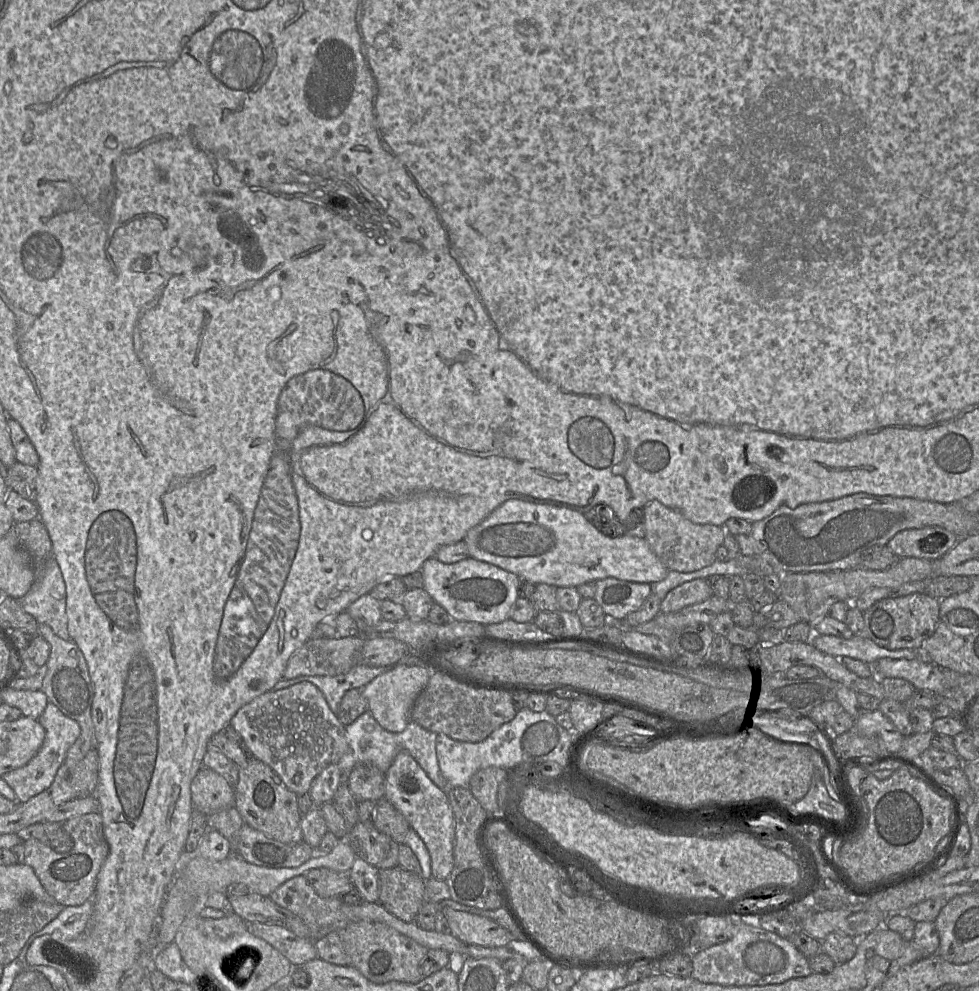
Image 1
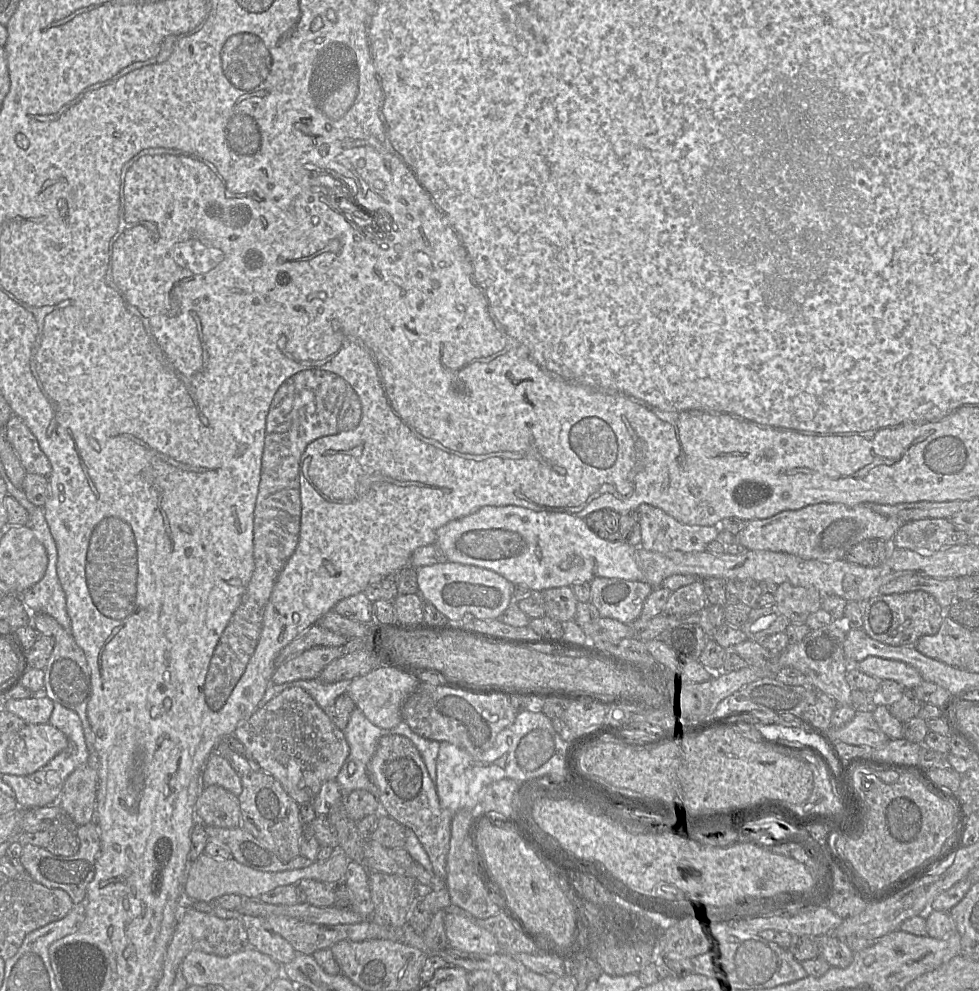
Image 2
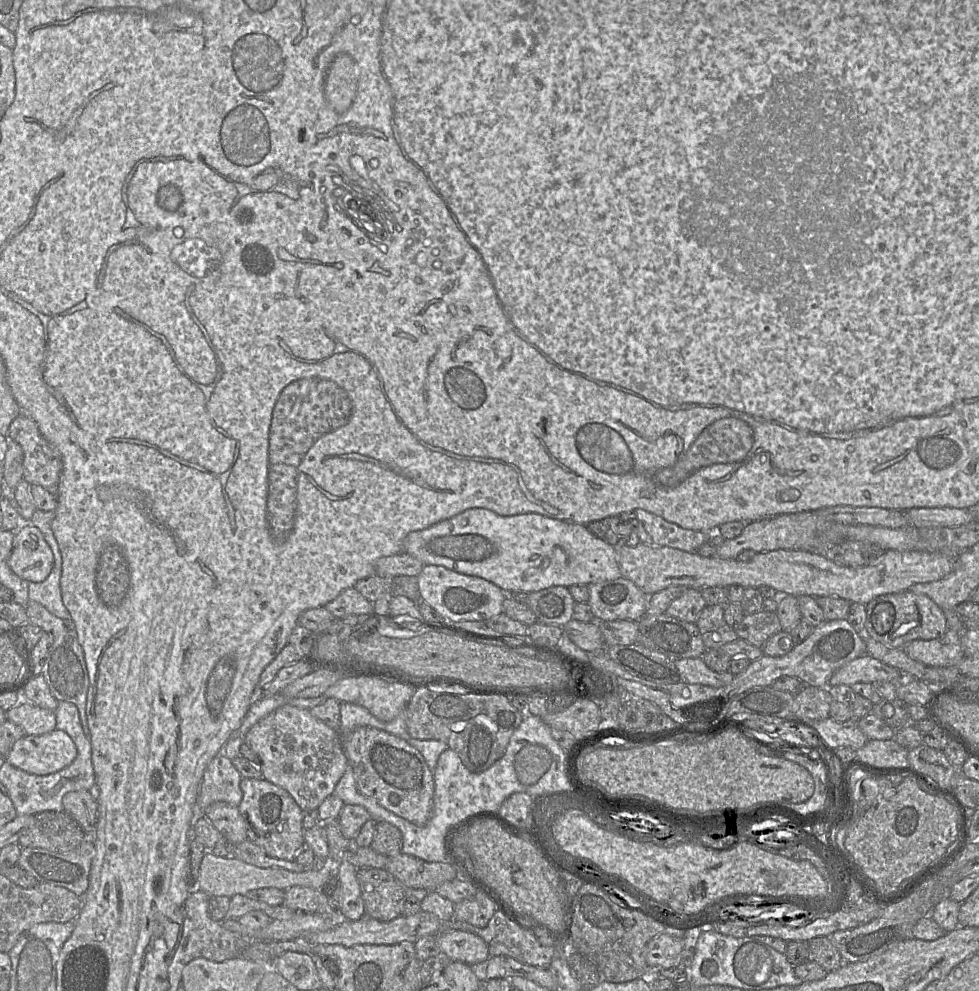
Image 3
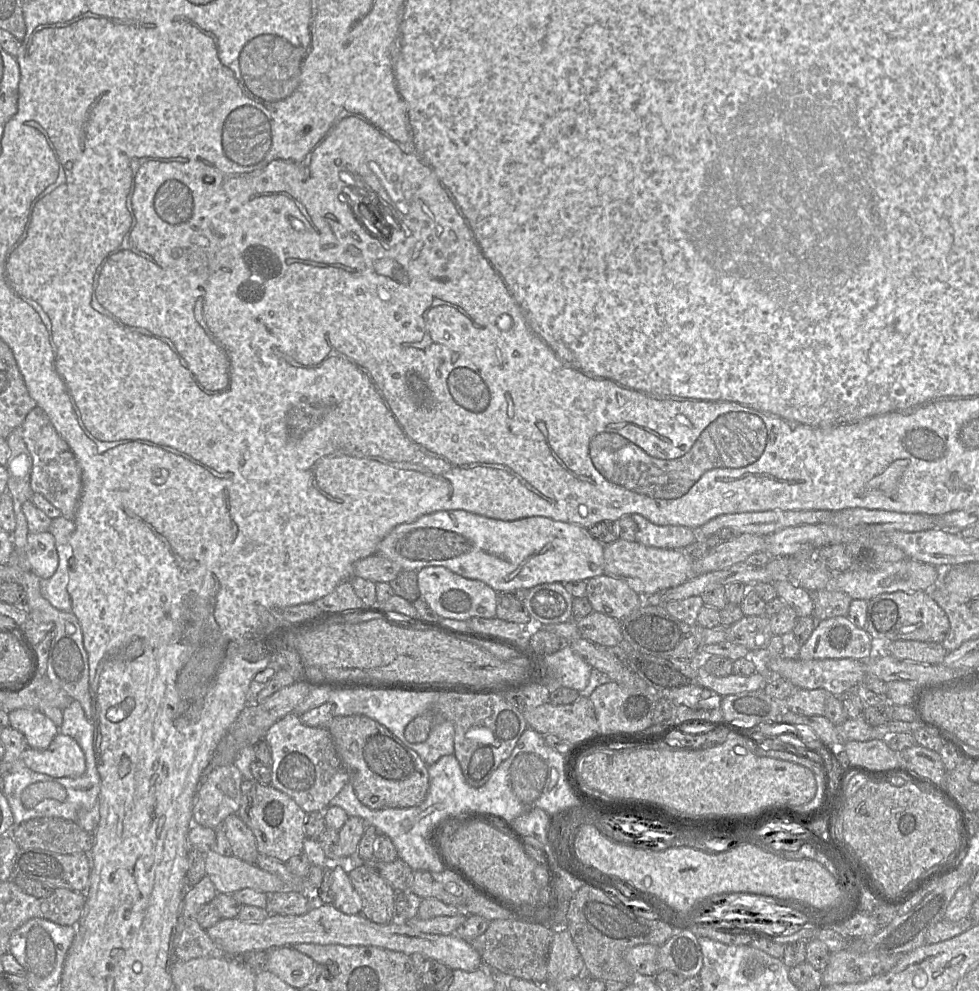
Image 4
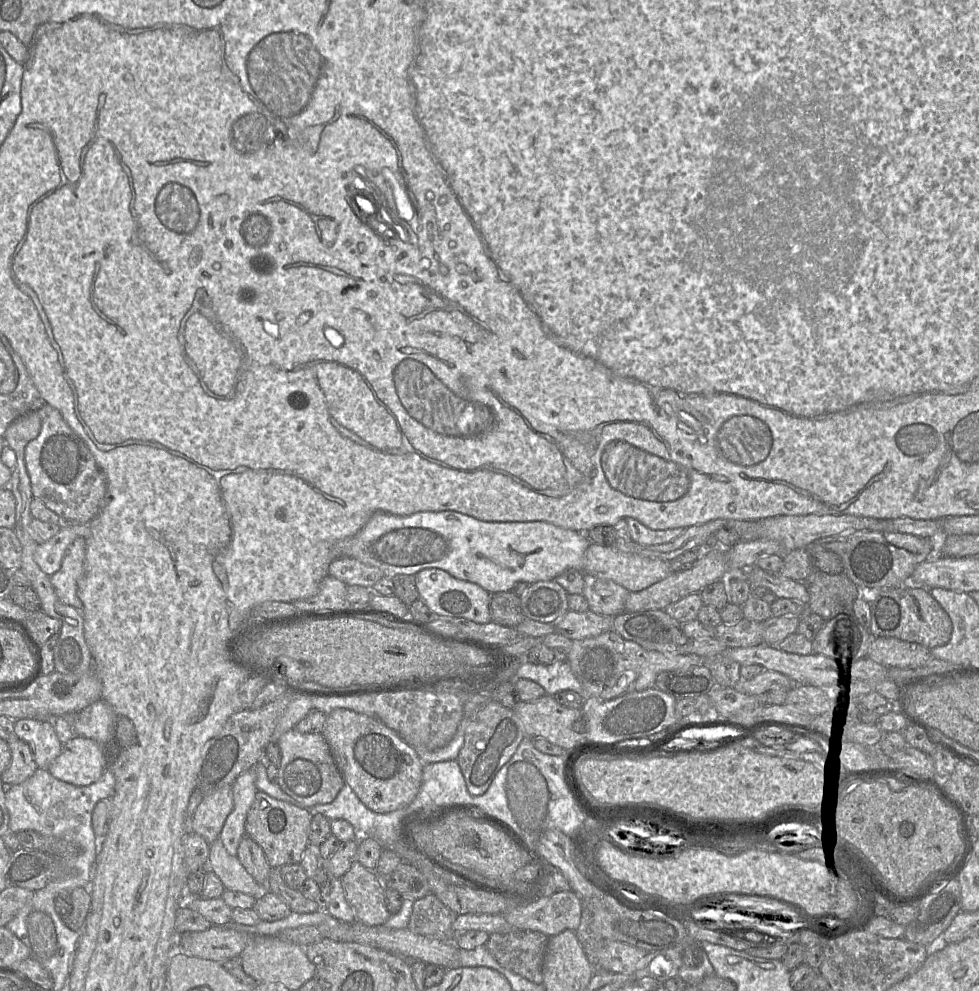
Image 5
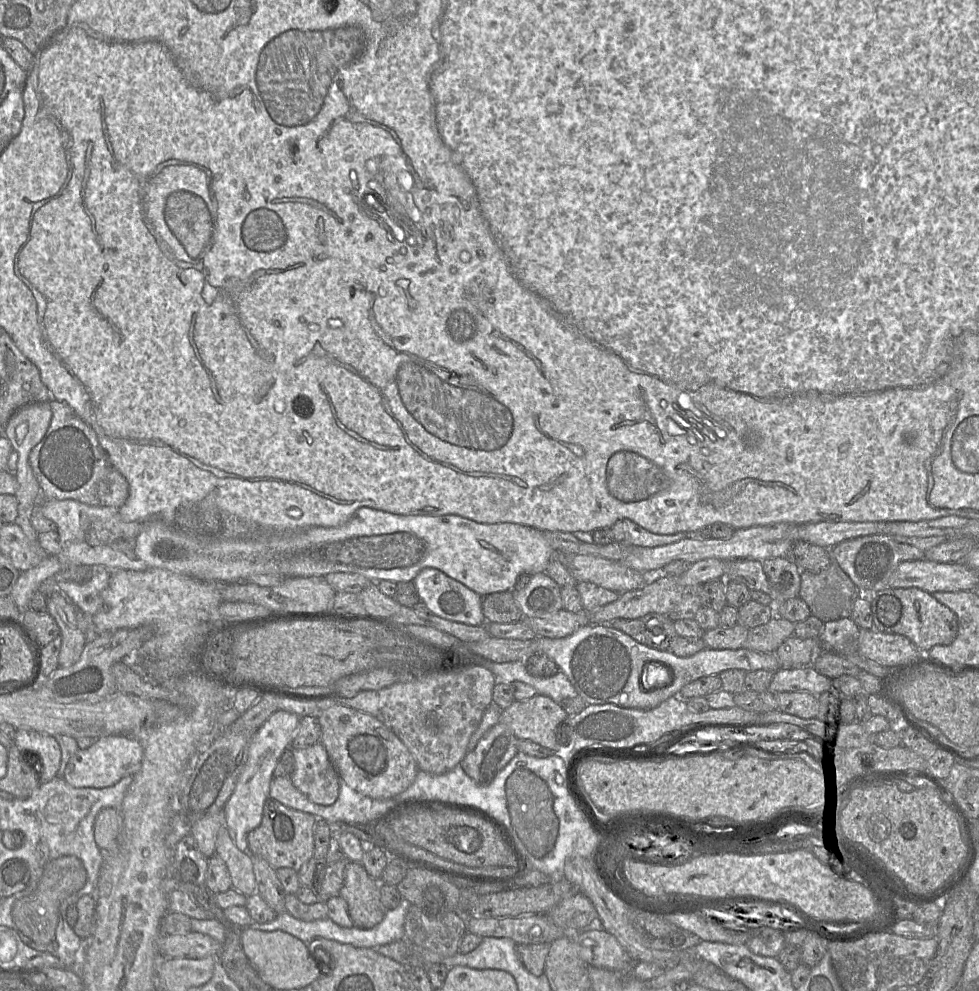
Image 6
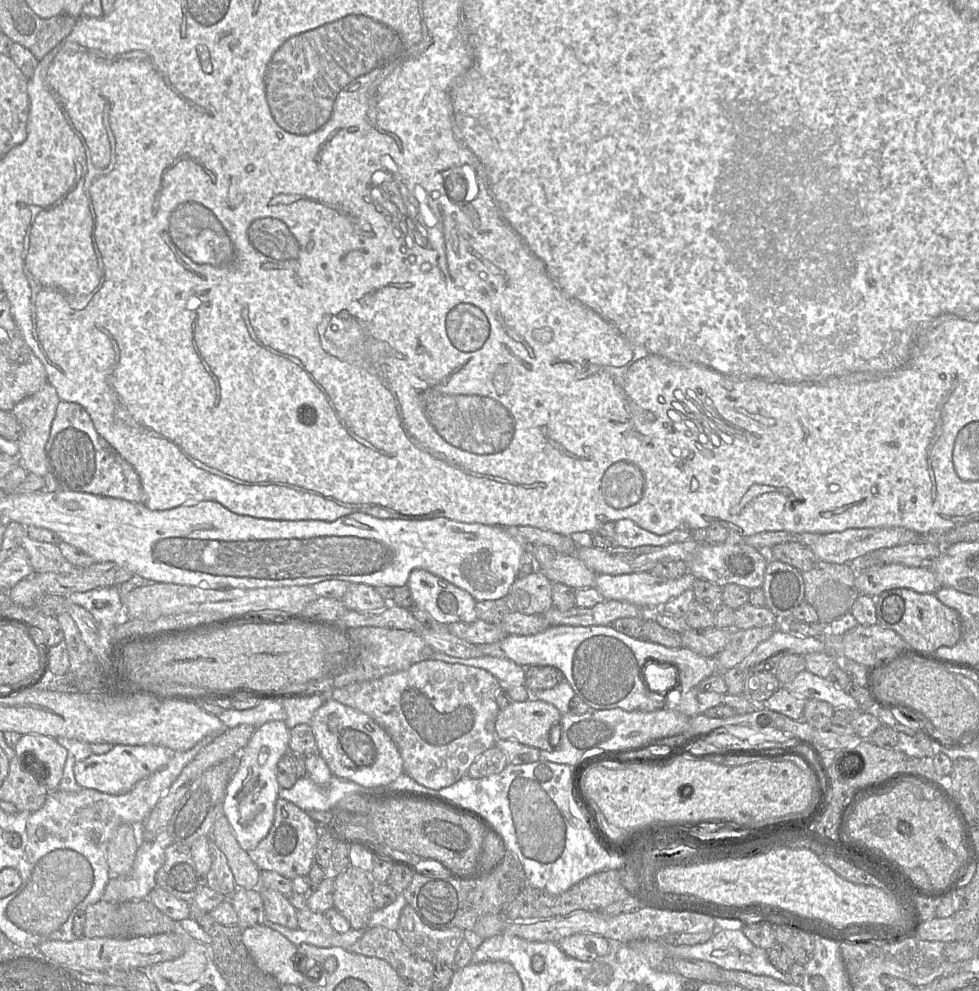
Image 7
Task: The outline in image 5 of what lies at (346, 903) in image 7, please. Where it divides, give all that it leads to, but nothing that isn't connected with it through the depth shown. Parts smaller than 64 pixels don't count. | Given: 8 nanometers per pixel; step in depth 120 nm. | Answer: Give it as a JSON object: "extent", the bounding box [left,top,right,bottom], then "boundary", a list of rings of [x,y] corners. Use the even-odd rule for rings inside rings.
{"extent":[341,861,391,926],"boundary":[[[355,861],[341,882],[357,922],[367,926],[385,924],[391,914],[385,903],[385,887],[375,871]]]}

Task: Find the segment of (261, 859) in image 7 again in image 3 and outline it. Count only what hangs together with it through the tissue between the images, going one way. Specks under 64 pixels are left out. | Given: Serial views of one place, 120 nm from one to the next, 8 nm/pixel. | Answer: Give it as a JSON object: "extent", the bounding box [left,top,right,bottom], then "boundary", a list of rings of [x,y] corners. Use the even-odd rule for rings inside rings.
{"extent":[238,778,304,861],"boundary":[[[242,778],[240,782],[242,800],[238,809],[246,822],[247,837],[254,844],[262,847],[272,858],[294,861],[304,841],[304,827],[302,825],[303,811],[292,796],[283,788],[265,780]]]}

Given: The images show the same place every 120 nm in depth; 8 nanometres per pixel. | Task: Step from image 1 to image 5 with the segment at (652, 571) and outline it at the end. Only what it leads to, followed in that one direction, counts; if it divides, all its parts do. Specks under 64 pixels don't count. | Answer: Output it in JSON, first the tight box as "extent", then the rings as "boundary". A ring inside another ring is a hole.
{"extent":[336,511,591,594],"boundary":[[[421,511],[407,516],[375,512],[354,536],[336,545],[336,557],[355,558],[379,568],[384,577],[416,575],[426,568],[439,568],[455,578],[476,583],[490,594],[511,591],[518,582],[551,581],[568,569],[583,569],[583,558],[591,541],[585,532],[562,528],[546,521],[482,521],[456,511]]]}

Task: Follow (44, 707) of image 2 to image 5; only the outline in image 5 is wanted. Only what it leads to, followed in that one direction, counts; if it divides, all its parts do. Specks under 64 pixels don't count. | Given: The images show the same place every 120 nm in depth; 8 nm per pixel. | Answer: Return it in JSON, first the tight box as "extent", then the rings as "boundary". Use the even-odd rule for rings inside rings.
{"extent":[14,718,62,770],"boundary":[[[21,718],[15,720],[14,735],[30,746],[39,769],[47,770],[61,753],[62,744],[47,719]]]}

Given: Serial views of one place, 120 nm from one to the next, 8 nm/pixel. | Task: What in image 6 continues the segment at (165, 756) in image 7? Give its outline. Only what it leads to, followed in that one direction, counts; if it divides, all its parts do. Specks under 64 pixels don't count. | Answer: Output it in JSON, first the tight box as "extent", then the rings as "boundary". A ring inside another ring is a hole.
{"extent":[63,735,143,788],"boundary":[[[111,735],[96,739],[87,749],[76,751],[69,759],[63,779],[75,788],[105,788],[125,776],[133,776],[141,767],[143,748],[130,735]]]}

